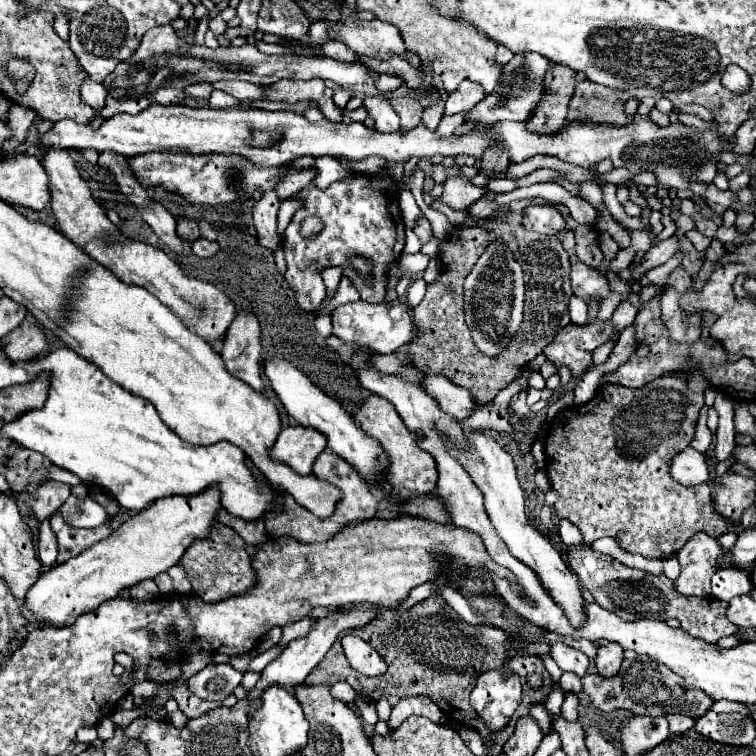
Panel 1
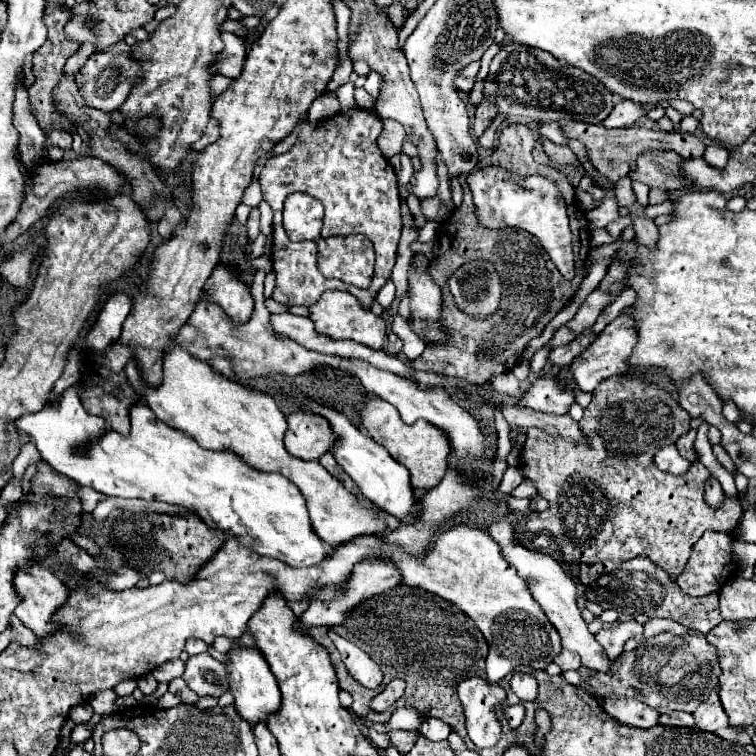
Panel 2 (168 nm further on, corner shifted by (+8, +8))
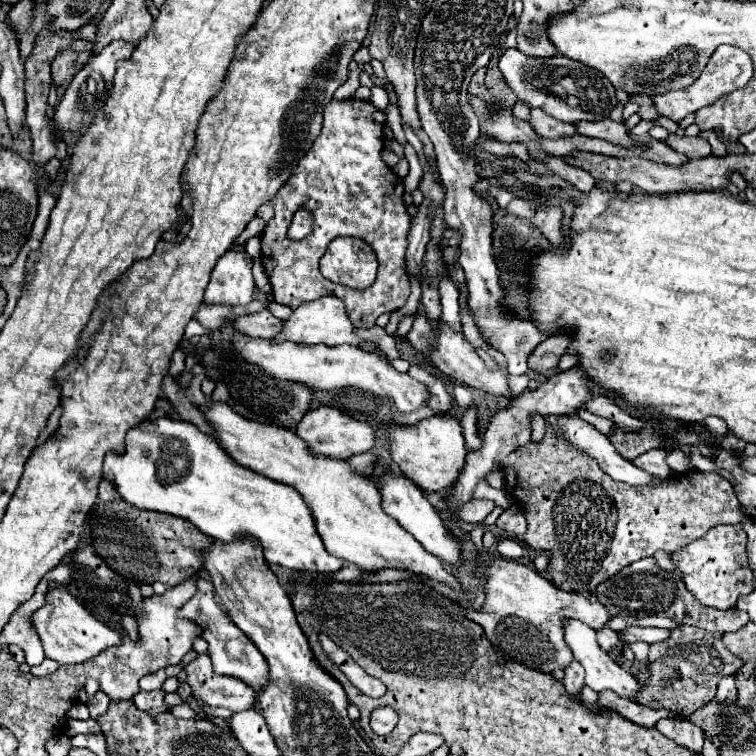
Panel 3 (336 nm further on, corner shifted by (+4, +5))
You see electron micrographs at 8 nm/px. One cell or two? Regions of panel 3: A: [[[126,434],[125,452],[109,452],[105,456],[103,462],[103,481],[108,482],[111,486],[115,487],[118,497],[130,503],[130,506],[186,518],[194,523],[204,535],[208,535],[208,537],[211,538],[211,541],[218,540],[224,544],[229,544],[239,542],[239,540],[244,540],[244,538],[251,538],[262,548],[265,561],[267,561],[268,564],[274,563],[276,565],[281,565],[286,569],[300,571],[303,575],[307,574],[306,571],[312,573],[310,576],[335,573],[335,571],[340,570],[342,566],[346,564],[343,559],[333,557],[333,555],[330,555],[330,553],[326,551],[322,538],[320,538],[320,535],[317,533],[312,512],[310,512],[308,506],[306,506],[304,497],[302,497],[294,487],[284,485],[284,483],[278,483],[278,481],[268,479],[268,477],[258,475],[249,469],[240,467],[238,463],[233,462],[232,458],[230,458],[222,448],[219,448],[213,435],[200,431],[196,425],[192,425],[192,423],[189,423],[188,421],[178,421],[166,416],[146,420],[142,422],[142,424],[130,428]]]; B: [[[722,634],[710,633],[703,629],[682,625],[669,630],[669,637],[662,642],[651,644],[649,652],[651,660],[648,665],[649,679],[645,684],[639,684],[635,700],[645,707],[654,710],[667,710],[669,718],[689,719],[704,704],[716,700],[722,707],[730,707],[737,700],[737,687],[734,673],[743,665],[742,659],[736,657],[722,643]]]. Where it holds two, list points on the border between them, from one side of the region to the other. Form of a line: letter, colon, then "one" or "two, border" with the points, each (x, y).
A: one
B: two, border (732, 676), (726, 676), (717, 685), (714, 695), (715, 699)

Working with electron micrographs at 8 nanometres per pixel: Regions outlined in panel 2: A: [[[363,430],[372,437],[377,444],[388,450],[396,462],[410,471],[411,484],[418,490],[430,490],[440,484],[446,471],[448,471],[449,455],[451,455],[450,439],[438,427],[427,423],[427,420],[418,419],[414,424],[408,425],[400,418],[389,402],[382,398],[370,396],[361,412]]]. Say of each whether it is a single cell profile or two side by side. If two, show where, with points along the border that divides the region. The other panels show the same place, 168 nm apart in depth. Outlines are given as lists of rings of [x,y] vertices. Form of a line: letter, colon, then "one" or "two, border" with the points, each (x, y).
A: one

